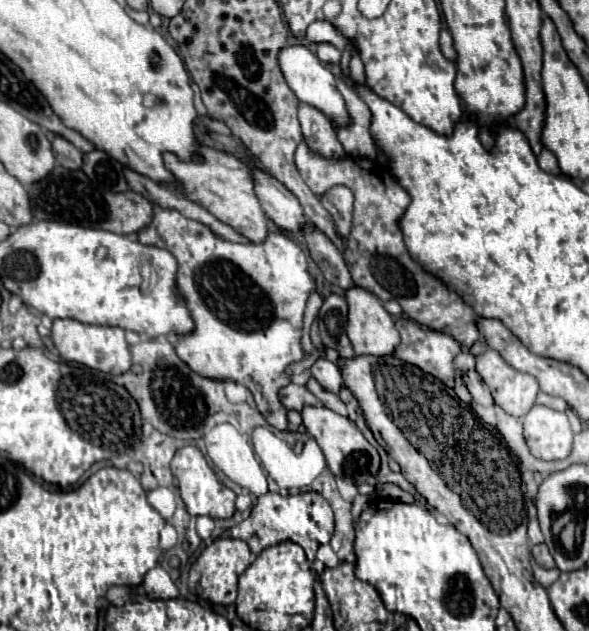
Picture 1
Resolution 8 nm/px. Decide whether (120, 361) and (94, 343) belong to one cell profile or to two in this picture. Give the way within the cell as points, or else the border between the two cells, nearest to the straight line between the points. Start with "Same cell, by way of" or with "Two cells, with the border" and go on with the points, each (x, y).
Same cell, by way of (115, 344), (103, 345)

